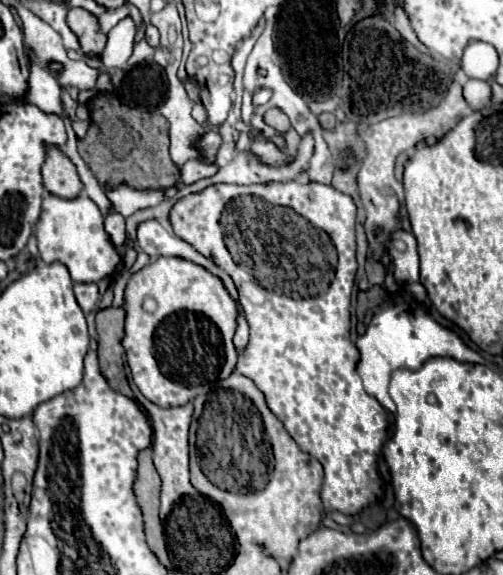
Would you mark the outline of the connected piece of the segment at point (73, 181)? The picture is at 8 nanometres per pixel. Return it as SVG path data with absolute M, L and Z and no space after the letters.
M47 147L47 159L41 167L41 175L43 183L47 183L47 191L57 197L77 197L77 193L81 193L77 169L61 147Z

